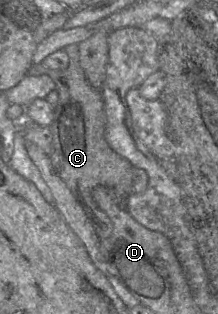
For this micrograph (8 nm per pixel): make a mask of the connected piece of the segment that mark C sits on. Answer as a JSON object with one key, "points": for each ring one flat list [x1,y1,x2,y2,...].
{"points":[[70,44,62,50,70,57,66,69,53,70,39,63,33,64,27,75,48,75,57,87,59,100,54,107,54,119,50,125,53,149,49,158,58,176,84,206,97,236,102,240,111,235,113,225,93,200,92,190,104,186,119,196,128,197,133,193,133,166,114,152,105,139,106,114,102,93,86,78,80,65,79,44]]}

